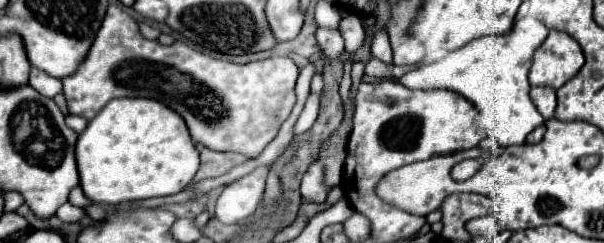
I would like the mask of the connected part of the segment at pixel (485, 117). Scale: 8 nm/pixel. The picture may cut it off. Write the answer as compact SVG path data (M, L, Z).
M524 16L514 22L512 30L502 36L482 36L466 46L450 52L446 58L424 64L400 78L400 82L408 88L430 90L430 88L446 88L462 94L470 100L478 114L480 126L488 128L490 134L496 134L496 142L500 146L522 144L524 138L536 128L544 124L542 114L534 108L532 100L528 98L530 82L528 72L532 66L532 56L536 48L544 42L548 28L542 20L534 16Z

